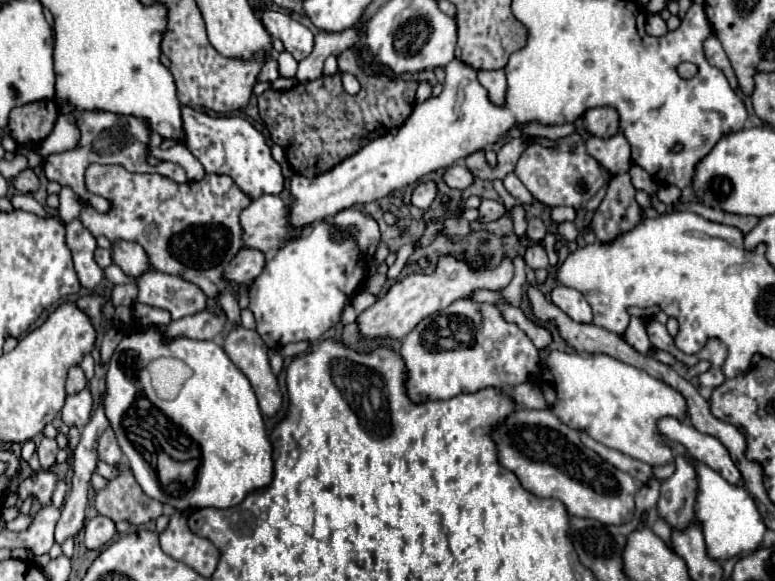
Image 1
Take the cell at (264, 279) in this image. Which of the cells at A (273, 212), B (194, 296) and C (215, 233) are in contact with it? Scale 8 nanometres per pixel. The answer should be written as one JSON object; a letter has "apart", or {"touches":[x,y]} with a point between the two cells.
{"A":{"touches":[286,244]},"B":"apart","C":"apart"}

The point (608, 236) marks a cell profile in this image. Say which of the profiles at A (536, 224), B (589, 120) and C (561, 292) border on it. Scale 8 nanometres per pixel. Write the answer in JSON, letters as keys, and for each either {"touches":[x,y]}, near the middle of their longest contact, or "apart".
{"A":"apart","B":"apart","C":"apart"}

